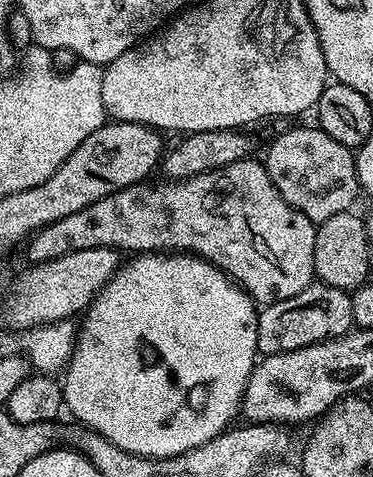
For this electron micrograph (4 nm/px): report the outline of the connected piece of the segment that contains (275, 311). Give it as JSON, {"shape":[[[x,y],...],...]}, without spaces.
{"shape":[[[312,283],[300,291],[298,295],[292,295],[290,299],[281,299],[272,305],[264,305],[258,310],[257,316],[257,347],[259,353],[284,353],[285,351],[297,351],[301,347],[309,347],[313,343],[328,341],[334,337],[343,337],[353,328],[353,307],[351,306],[351,293],[346,289],[329,287],[322,283]]]}

